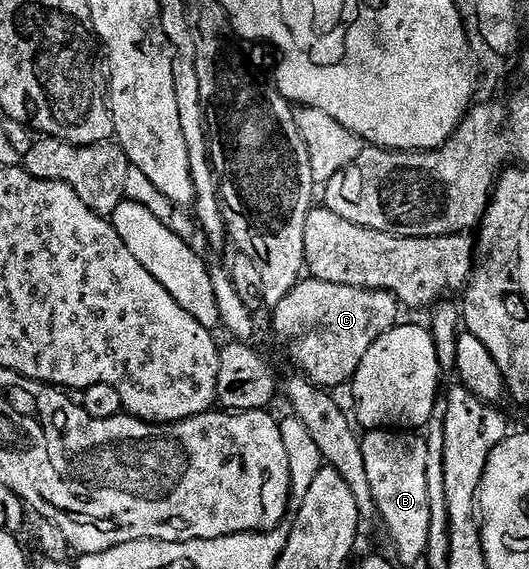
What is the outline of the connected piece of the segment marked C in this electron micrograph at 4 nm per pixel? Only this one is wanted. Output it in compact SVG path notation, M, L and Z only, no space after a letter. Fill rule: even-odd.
M304 278L296 288L273 309L275 316L275 332L283 340L291 343L291 356L300 364L302 375L312 380L314 384L328 390L336 390L350 385L357 374L357 366L361 366L361 358L396 324L400 323L401 305L392 292L373 288L358 288L357 286L341 286L333 282Z

